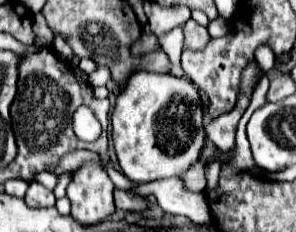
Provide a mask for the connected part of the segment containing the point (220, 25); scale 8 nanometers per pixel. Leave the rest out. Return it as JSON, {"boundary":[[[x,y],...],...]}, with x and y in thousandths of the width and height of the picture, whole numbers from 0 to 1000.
{"boundary":[[[743,69],[730,78],[726,86],[716,86],[699,116],[706,147],[716,164],[753,159],[770,151],[780,138],[764,86],[757,86]]]}

